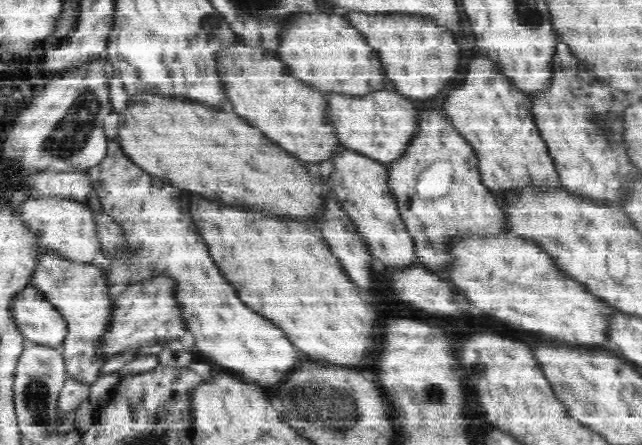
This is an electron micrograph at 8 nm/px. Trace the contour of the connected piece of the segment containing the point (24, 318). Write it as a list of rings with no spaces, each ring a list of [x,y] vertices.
[[[34,285],[28,286],[15,303],[16,323],[27,339],[36,344],[60,348],[68,336],[68,321],[46,294]]]

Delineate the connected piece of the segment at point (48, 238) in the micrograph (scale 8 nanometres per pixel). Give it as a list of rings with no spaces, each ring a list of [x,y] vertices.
[[[34,196],[18,205],[18,208],[31,228],[41,233],[44,248],[50,248],[60,256],[78,262],[101,260],[98,216],[86,202],[64,196]]]

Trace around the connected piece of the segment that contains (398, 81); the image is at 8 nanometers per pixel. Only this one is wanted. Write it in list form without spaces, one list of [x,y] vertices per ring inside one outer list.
[[[350,12],[350,20],[368,38],[368,42],[378,48],[388,66],[388,78],[402,96],[422,102],[432,100],[446,88],[454,86],[460,76],[462,48],[448,30],[410,16],[372,16],[364,12]]]

